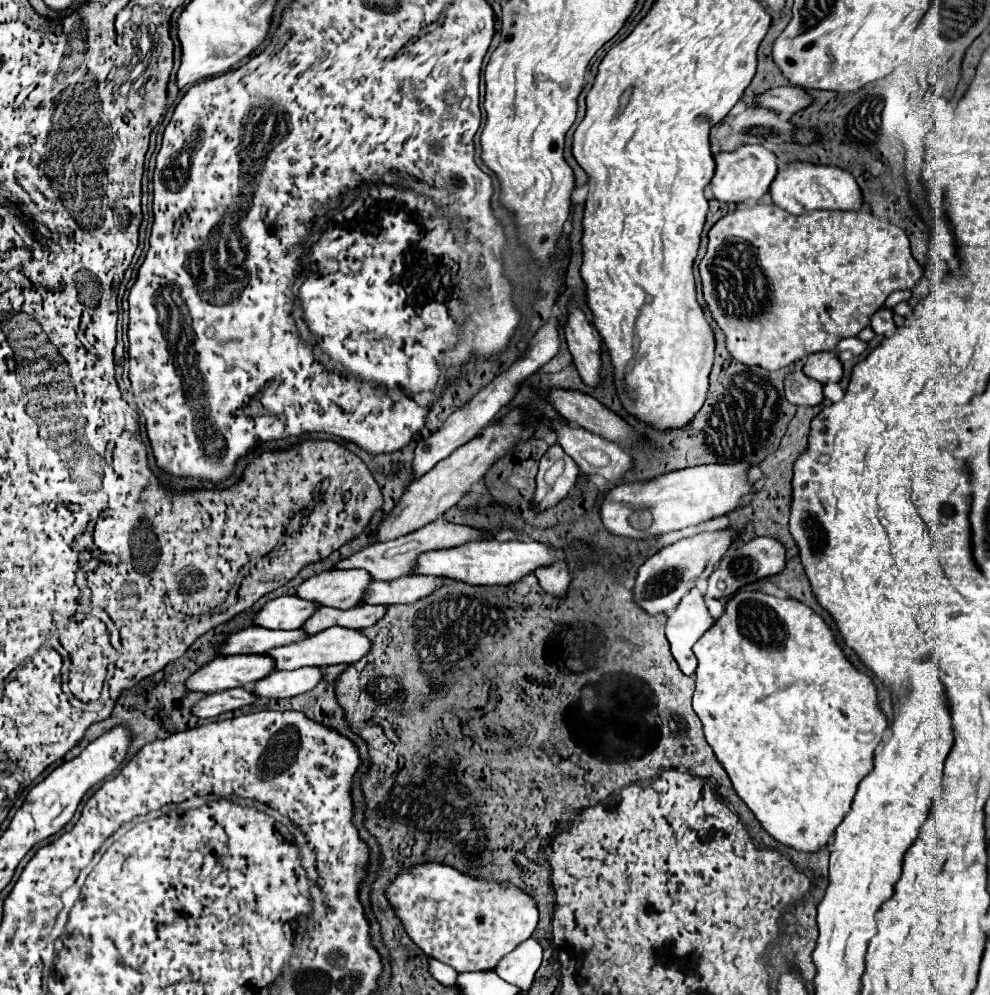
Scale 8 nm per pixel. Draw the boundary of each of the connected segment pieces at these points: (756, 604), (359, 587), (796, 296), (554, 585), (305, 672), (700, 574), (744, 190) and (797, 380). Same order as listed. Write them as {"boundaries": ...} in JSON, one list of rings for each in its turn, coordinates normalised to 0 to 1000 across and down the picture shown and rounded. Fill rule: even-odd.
{"boundaries":[[[[745,593],[733,607],[731,617],[721,625],[721,629],[701,647],[701,657],[705,661],[703,671],[703,695],[701,695],[701,716],[705,718],[711,740],[717,752],[721,754],[725,766],[735,776],[739,790],[743,798],[752,804],[752,808],[762,816],[762,820],[768,824],[772,834],[782,840],[786,846],[800,850],[810,856],[824,856],[832,848],[838,846],[844,830],[851,826],[851,822],[859,814],[859,806],[865,798],[865,792],[869,784],[881,774],[881,762],[883,752],[889,746],[891,734],[897,730],[895,722],[885,710],[885,689],[879,679],[867,675],[853,659],[848,649],[844,647],[844,641],[840,633],[834,629],[834,625],[814,607],[810,607],[804,601],[786,601],[778,599],[766,593]]],[[[331,573],[311,581],[299,597],[307,603],[317,603],[323,609],[335,611],[358,611],[366,607],[372,589],[376,587],[376,579],[362,573]]],[[[766,205],[766,207],[758,209],[758,211],[741,211],[741,213],[735,213],[731,219],[727,219],[719,227],[719,231],[715,233],[715,239],[717,239],[715,251],[713,251],[713,257],[709,259],[705,271],[707,271],[707,279],[709,279],[711,302],[713,302],[715,310],[717,310],[717,316],[719,316],[719,320],[723,322],[723,326],[731,334],[735,354],[745,364],[749,364],[749,366],[768,368],[768,370],[774,370],[774,372],[788,372],[788,370],[794,370],[800,364],[806,364],[812,358],[818,358],[822,354],[842,352],[844,346],[851,340],[869,336],[869,332],[879,326],[881,316],[885,316],[893,308],[895,299],[901,293],[915,291],[915,289],[919,291],[933,277],[933,269],[925,263],[925,259],[919,253],[919,243],[917,243],[917,237],[913,235],[913,231],[907,229],[907,227],[901,227],[901,225],[897,225],[893,221],[883,219],[877,211],[869,211],[869,213],[822,211],[822,213],[816,213],[816,215],[802,217],[802,215],[796,215],[796,213],[788,211],[782,205]]],[[[560,567],[556,571],[543,571],[541,581],[543,581],[545,589],[562,601],[572,601],[574,589],[578,585],[572,567]]],[[[307,669],[301,673],[279,673],[263,683],[257,691],[261,699],[267,702],[293,702],[315,693],[325,683],[323,669]]],[[[725,533],[725,535],[705,535],[697,541],[689,541],[673,551],[669,551],[667,555],[663,555],[661,559],[657,559],[642,577],[642,585],[638,591],[640,597],[640,605],[653,615],[653,617],[677,617],[685,605],[689,603],[689,599],[693,595],[697,595],[707,583],[713,583],[719,573],[721,567],[733,557],[733,553],[737,551],[741,543],[741,535],[739,533]]],[[[770,145],[749,147],[741,153],[727,153],[723,157],[723,173],[719,179],[719,197],[727,203],[749,203],[756,199],[768,199],[786,173],[786,157]]],[[[802,372],[794,378],[794,400],[802,408],[826,408],[832,402],[830,386],[812,378],[810,372]]]]}

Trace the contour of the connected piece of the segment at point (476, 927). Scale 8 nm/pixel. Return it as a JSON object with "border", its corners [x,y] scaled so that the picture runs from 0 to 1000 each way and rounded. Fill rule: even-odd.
{"border":[[[428,868],[416,874],[406,876],[392,890],[392,905],[402,917],[410,937],[414,943],[436,963],[457,971],[461,977],[479,977],[479,975],[499,975],[503,967],[515,959],[523,949],[533,945],[543,929],[543,913],[541,907],[523,894],[517,888],[501,888],[479,884],[461,872],[448,868]]]}

